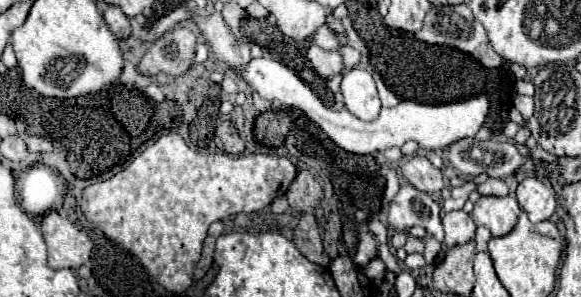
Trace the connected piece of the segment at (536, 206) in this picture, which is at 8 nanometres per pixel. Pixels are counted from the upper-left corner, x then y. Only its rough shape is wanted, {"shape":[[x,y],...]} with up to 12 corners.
{"shape":[[539,176],[519,182],[517,200],[533,224],[557,208],[553,188]]}

